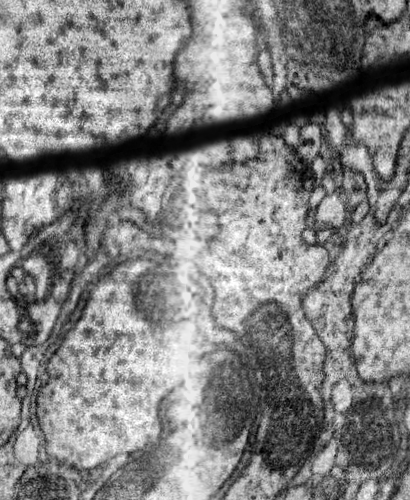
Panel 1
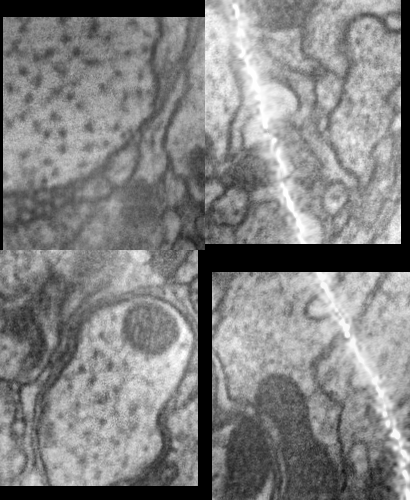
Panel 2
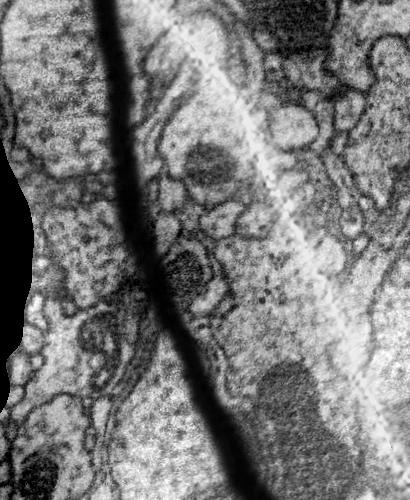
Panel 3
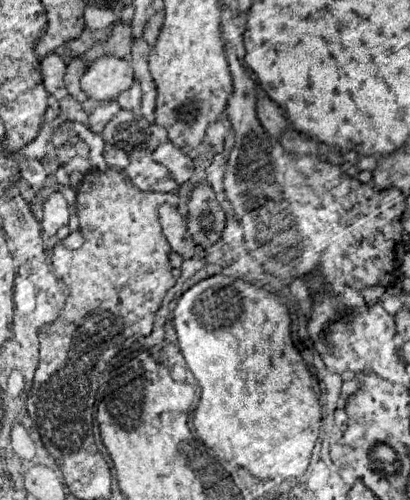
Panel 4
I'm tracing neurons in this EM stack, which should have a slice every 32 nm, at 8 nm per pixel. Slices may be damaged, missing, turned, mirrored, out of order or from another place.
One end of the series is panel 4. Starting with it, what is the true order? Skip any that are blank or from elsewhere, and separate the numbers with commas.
4, 2, 3, 1

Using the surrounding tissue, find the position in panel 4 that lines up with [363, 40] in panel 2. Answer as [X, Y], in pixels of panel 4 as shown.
[22, 15]

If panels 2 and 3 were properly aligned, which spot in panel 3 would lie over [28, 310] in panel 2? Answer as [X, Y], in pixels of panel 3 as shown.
[106, 322]

